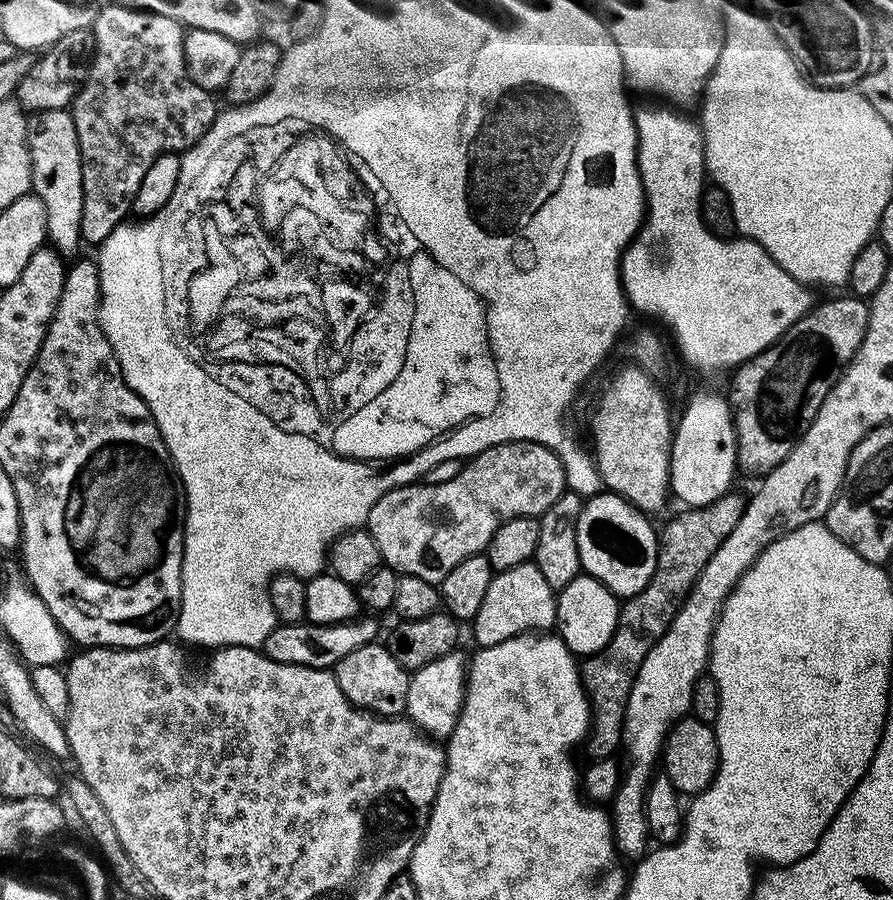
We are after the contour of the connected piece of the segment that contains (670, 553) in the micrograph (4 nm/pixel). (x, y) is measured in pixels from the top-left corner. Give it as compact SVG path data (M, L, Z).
M730 490L715 502L700 508L686 508L661 529L660 549L650 582L636 596L629 596L620 605L620 617L607 648L587 657L582 664L584 688L592 705L592 727L586 737L590 757L604 760L621 747L624 712L636 672L642 666L644 655L666 634L670 622L680 611L688 591L716 550L726 542L745 512L745 495Z

